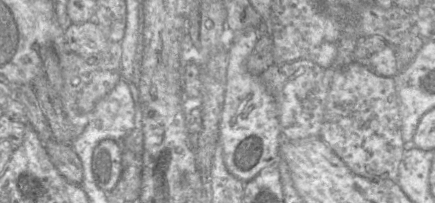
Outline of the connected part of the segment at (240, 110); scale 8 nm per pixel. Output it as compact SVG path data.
M246 28L236 32L228 48L229 61L226 73L224 103L219 123L219 140L222 146L223 159L227 170L236 178L246 183L256 177L261 171L278 164L279 147L282 134L278 119L278 110L274 97L269 92L259 75L253 75L246 69L246 59L253 50L259 37L257 28Z

